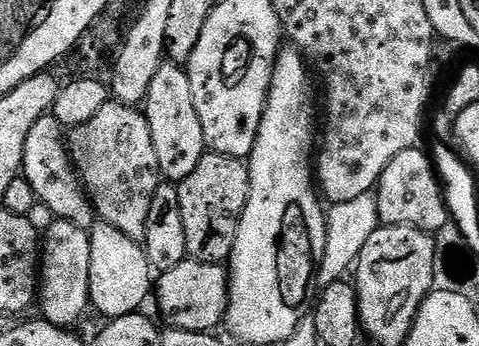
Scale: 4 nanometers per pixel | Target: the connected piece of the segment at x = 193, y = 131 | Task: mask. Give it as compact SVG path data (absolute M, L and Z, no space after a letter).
M163 62L160 70L156 70L156 78L152 78L152 86L148 86L144 111L148 130L152 134L152 146L156 150L156 162L162 171L162 180L181 182L188 178L188 174L200 166L200 158L206 155L208 149L204 126L200 126L200 118L192 102L192 82L183 65Z

